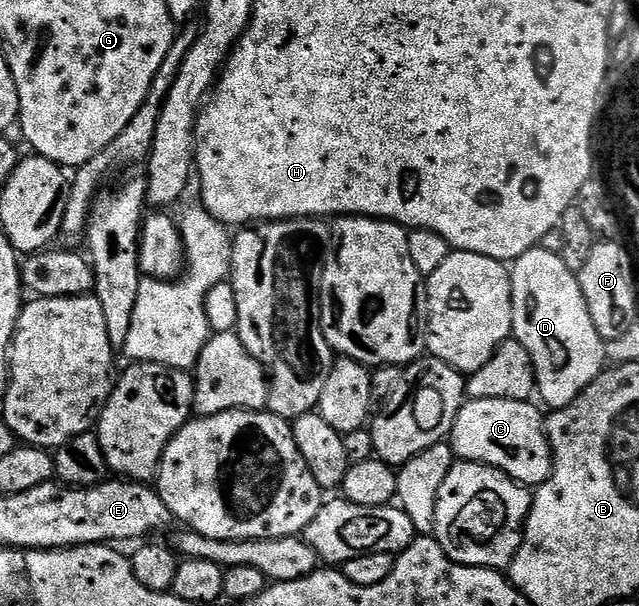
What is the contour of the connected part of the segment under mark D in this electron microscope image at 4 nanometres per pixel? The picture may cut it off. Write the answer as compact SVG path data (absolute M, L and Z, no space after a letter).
M544 246L531 248L522 254L511 265L512 278L512 336L526 350L530 350L530 358L536 367L536 387L539 399L549 404L549 409L564 408L586 386L597 380L606 367L606 342L598 334L594 322L590 318L590 310L586 306L586 298L580 289L577 273L571 272L566 262L560 257L559 251L547 252Z

